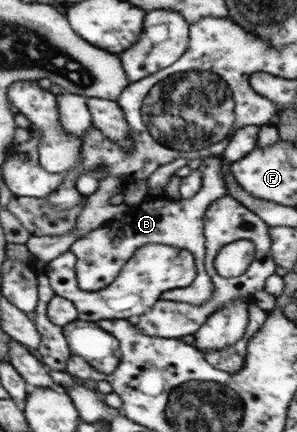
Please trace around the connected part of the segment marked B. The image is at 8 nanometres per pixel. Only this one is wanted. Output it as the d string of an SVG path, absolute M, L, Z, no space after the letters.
M209 157L202 159L198 167L202 171L202 185L193 198L182 198L178 200L165 199L165 196L149 198L140 203L129 205L125 218L113 220L103 226L88 232L79 237L70 248L75 256L75 277L81 290L97 292L113 282L121 272L123 265L133 256L137 249L144 245L169 245L177 246L178 249L186 250L191 253L195 259L196 277L193 282L185 288L174 288L161 294L164 301L187 302L193 306L201 306L206 303L208 298L212 297L214 284L212 278L207 273L207 267L204 264L206 253L206 238L204 235L204 220L206 210L218 198L228 194L225 177L222 178L222 160L219 157Z

